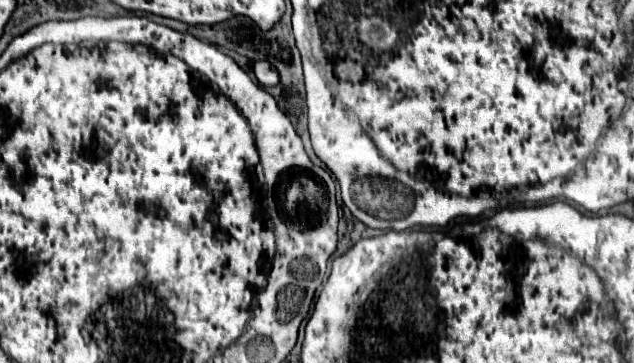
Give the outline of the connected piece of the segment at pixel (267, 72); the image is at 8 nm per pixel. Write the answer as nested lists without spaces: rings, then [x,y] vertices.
[[[256,61],[252,69],[254,69],[256,79],[258,79],[260,85],[264,85],[264,87],[272,87],[272,85],[278,85],[278,83],[280,83],[278,71],[276,71],[268,61]]]

